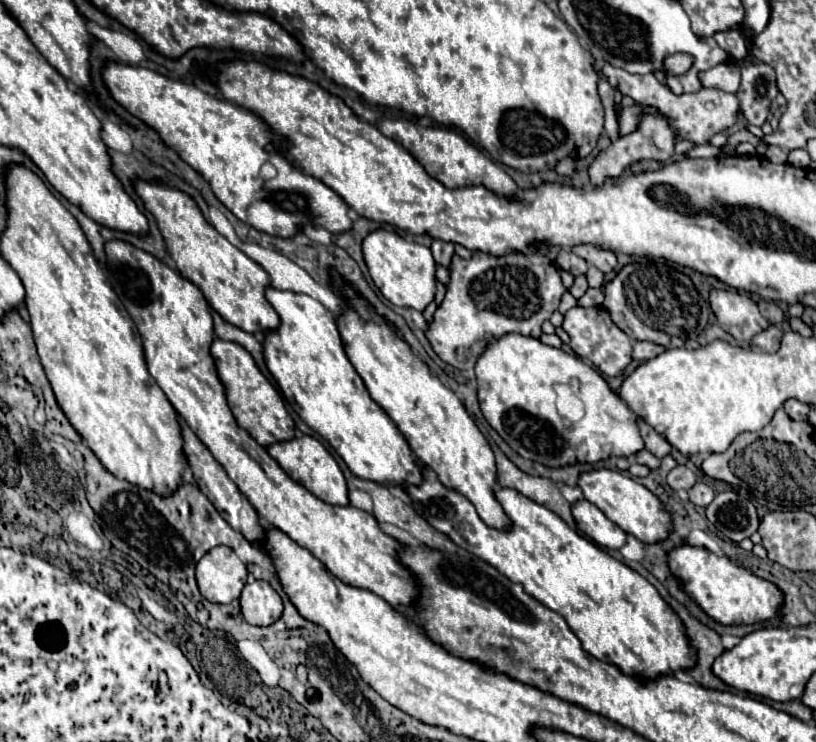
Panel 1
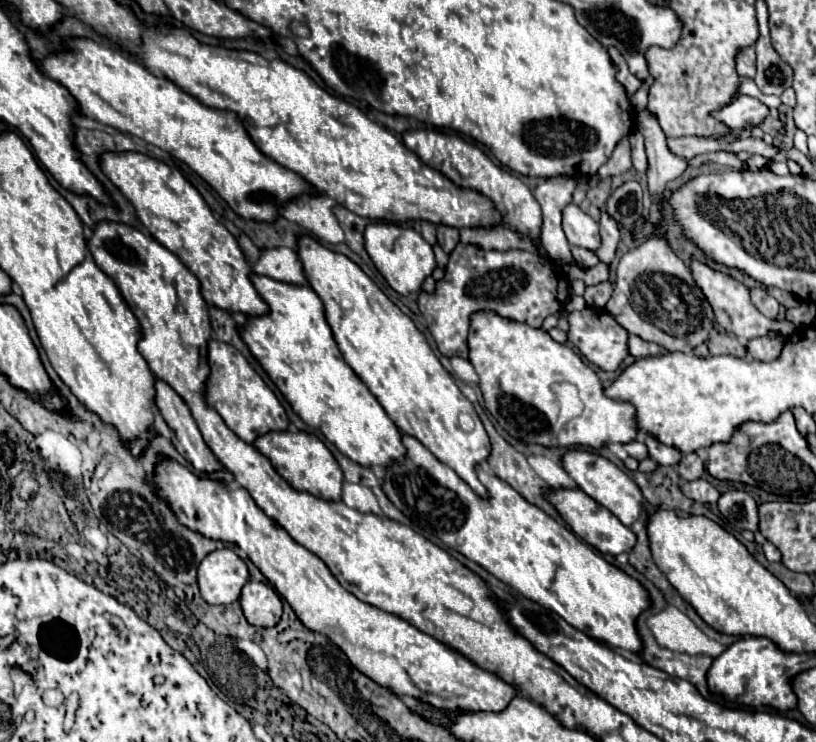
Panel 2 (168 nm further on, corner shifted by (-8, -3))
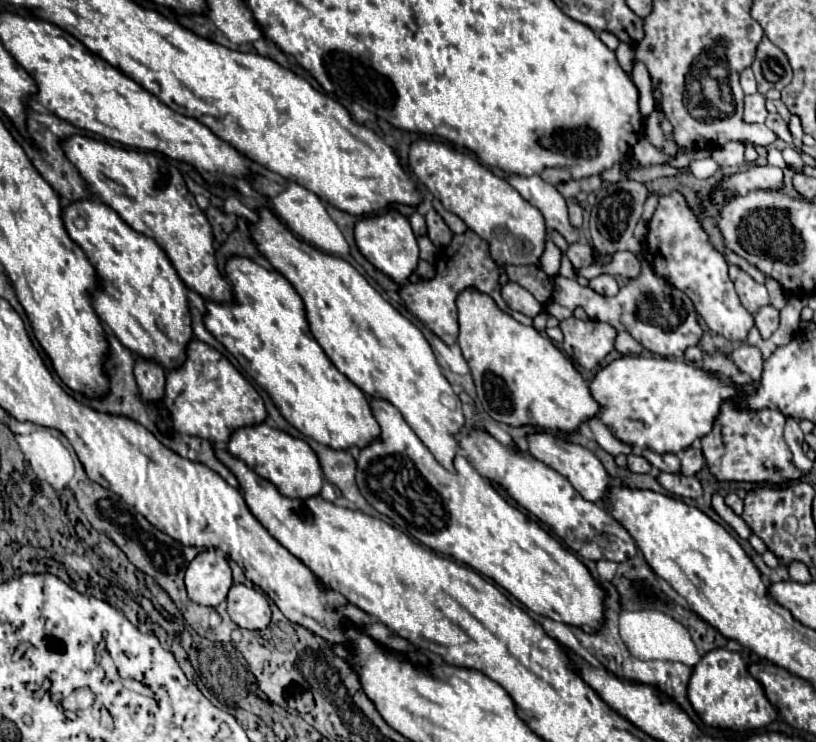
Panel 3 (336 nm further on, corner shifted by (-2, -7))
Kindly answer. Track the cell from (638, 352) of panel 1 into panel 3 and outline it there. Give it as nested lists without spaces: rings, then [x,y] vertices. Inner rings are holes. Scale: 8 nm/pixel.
[[[618,332],[614,348],[616,348],[620,354],[624,354],[624,356],[628,356],[628,354],[640,354],[640,352],[642,352],[642,346],[640,346],[630,334],[626,334],[626,332]]]

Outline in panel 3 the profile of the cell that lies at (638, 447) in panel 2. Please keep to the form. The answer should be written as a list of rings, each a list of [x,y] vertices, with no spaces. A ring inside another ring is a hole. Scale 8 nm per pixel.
[[[592,416],[590,420],[588,420],[588,426],[590,426],[590,430],[592,430],[592,434],[594,434],[594,440],[606,450],[606,452],[610,452],[612,456],[618,456],[618,454],[630,454],[632,452],[632,448],[628,446],[628,444],[624,444],[624,442],[620,442],[602,422],[600,422],[600,418],[598,416]]]

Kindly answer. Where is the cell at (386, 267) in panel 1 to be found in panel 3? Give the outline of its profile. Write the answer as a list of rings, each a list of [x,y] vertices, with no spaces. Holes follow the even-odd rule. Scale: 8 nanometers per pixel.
[[[388,210],[380,216],[368,216],[356,222],[354,226],[354,238],[368,262],[372,262],[378,270],[382,270],[386,276],[390,276],[394,282],[404,282],[418,266],[418,244],[416,236],[412,234],[410,222],[406,216],[402,216],[398,210]]]

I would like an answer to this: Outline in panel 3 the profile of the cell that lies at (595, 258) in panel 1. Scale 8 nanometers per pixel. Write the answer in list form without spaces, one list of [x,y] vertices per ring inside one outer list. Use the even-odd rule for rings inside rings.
[[[510,174],[506,180],[520,192],[520,196],[526,202],[536,206],[544,214],[546,224],[558,230],[570,244],[582,238],[582,232],[572,228],[568,222],[568,210],[566,210],[564,196],[552,184],[544,182],[540,176],[526,178],[518,174]]]

